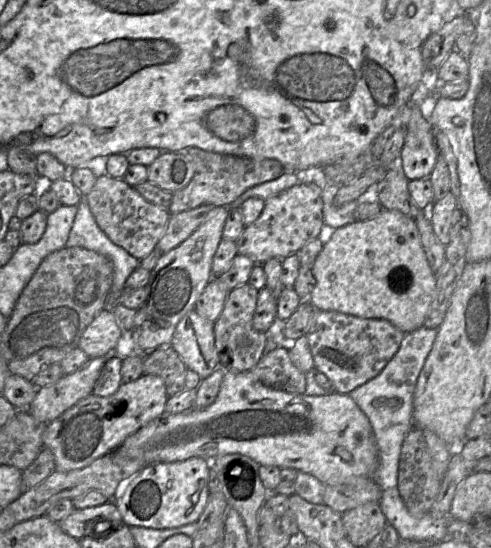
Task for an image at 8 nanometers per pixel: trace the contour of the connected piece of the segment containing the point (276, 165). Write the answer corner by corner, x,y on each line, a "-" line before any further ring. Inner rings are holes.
188,147
188,148
183,149
182,151
172,151
172,152
178,152
178,153
181,153
181,154
188,156
194,163
195,173
194,173
193,178
191,179
191,181
189,182
188,185
186,185
181,190
172,194
173,195
172,201
171,201
171,204
168,208
168,211
170,212
171,215
178,214
178,213
183,212
183,211
191,210
191,209
203,206
203,205
229,206
233,201
235,201
247,189
254,187
258,184
261,184
263,182
267,182
267,181
276,179
285,172
282,164
275,159
255,160
255,159
251,159
251,158
247,158
247,157
240,157
240,156
226,155
226,154
220,154
220,153
216,153
216,152
210,152
210,151
200,149
198,147

